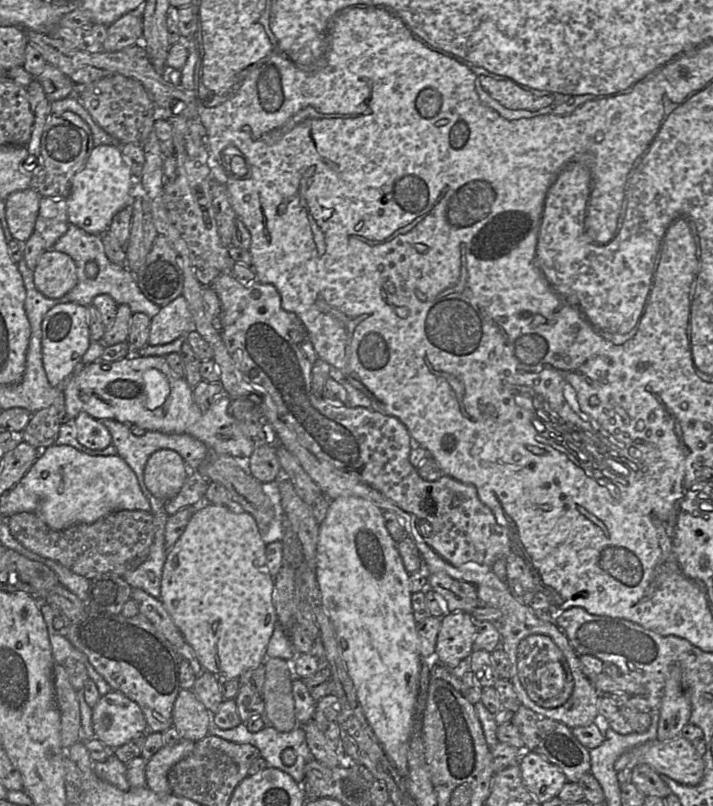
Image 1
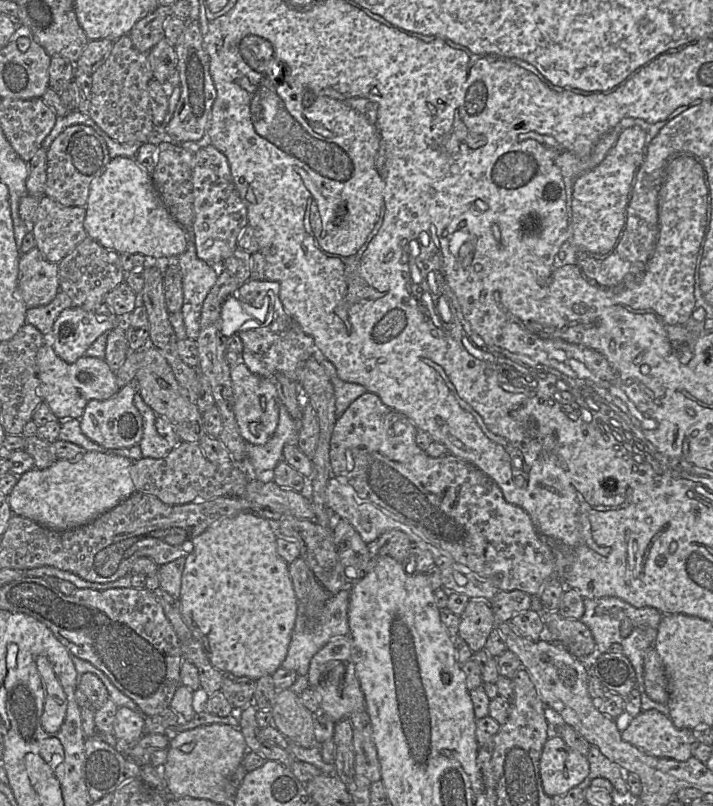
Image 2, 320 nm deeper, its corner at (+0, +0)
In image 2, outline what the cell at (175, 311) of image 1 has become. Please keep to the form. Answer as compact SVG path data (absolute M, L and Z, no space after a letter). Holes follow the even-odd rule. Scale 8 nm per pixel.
M135 377L130 383L121 387L111 398L90 400L79 419L83 434L107 449L129 448L138 445L143 436L143 421L133 402L137 390L138 382Z

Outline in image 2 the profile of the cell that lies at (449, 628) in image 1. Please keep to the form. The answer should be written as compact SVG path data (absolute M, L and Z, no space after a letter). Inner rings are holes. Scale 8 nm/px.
M469 599L460 615L458 635L473 652L477 652L485 647L487 638L497 623L488 601Z

